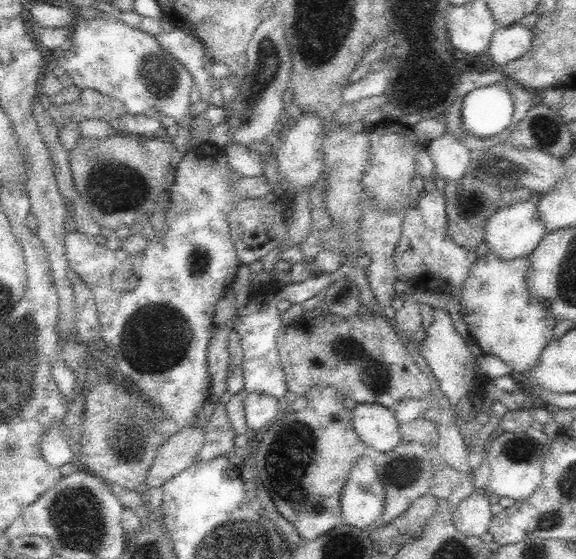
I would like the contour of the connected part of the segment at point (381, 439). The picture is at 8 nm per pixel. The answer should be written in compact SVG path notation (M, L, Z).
M364 402L351 409L351 415L356 434L370 450L388 453L403 441L392 409Z

